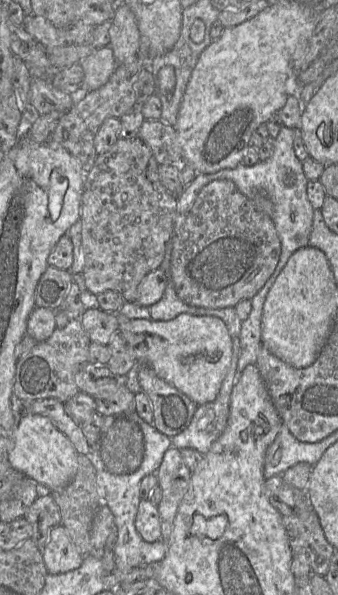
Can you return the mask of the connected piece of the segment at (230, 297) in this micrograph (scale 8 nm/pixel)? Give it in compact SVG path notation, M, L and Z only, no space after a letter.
M213 180L199 191L173 243L170 278L177 296L187 305L209 309L235 307L241 300L251 300L264 286L280 253L281 243L272 218L260 211L231 180Z

